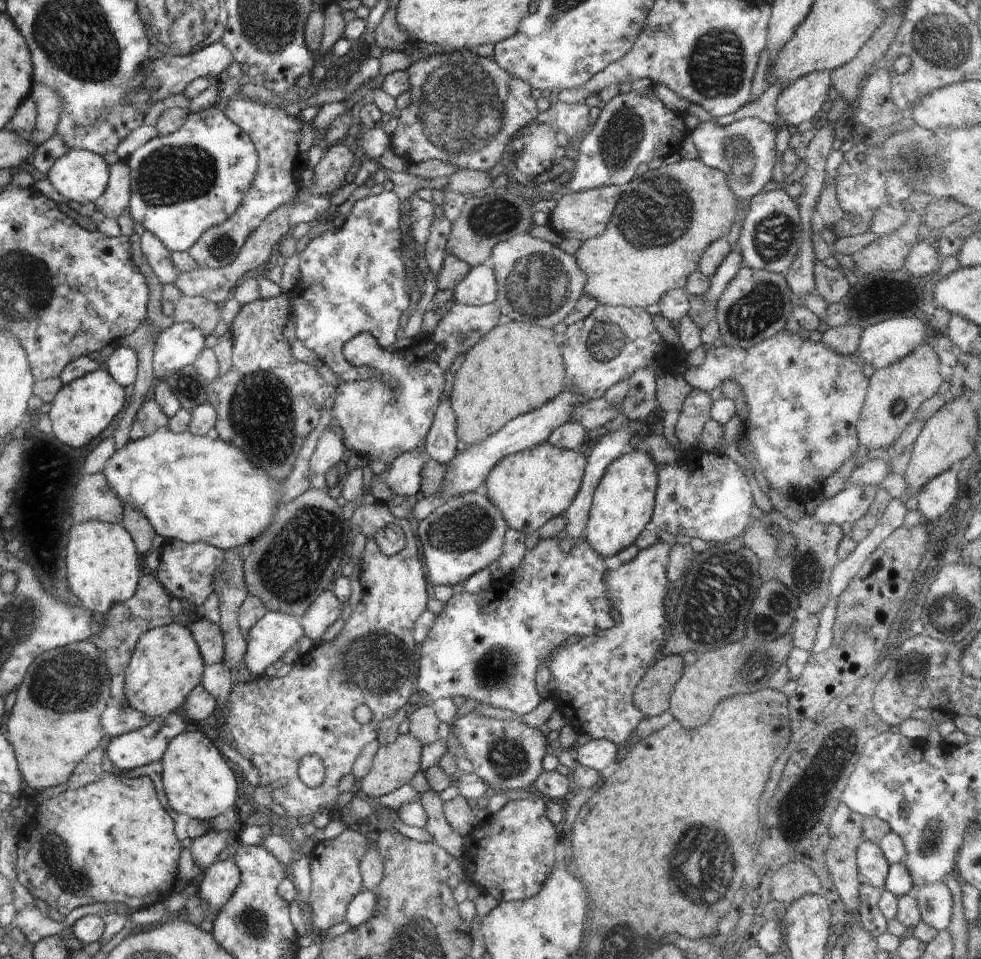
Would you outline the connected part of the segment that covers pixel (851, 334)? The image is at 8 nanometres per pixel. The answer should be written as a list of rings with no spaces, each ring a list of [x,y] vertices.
[[[853,322],[842,326],[829,327],[823,333],[821,342],[836,354],[857,356],[862,331],[863,328]]]

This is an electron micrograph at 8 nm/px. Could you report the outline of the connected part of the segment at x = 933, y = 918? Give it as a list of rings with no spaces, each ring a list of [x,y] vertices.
[[[944,882],[920,884],[913,895],[918,904],[921,920],[940,933],[946,931],[952,917],[952,895]]]

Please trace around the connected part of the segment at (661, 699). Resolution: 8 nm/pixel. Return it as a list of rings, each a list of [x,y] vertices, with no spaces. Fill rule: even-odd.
[[[659,655],[644,673],[633,692],[633,703],[645,717],[660,716],[668,710],[672,691],[685,669],[682,657]]]

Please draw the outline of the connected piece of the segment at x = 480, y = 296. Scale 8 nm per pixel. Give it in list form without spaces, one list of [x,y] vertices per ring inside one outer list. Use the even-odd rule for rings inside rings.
[[[487,263],[470,268],[467,276],[453,290],[453,300],[460,305],[481,306],[495,303],[497,285],[492,266]]]

